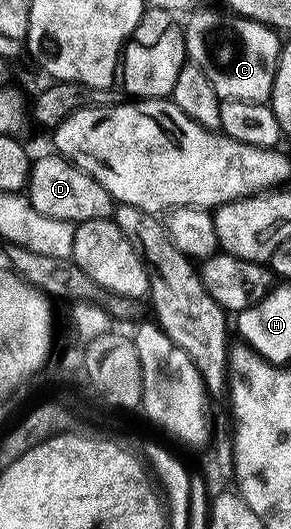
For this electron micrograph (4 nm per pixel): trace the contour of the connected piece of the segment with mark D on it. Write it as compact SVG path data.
M60 154L53 156L41 156L32 161L29 169L29 183L27 195L31 206L39 210L39 214L47 214L47 218L59 218L71 222L74 226L88 220L108 220L112 217L115 201L109 195L109 191L91 174L87 174L82 168L74 166L70 160Z

